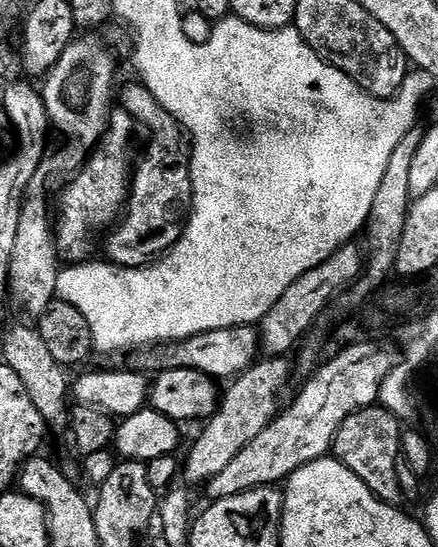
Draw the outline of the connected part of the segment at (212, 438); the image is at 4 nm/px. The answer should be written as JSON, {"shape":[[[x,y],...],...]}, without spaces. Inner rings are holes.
{"shape":[[[269,356],[264,360],[253,363],[249,369],[244,370],[237,378],[224,387],[220,395],[217,410],[200,427],[201,435],[193,442],[185,462],[183,458],[183,478],[189,482],[207,484],[210,479],[221,474],[263,428],[273,423],[279,413],[277,406],[277,393],[289,382],[289,366],[286,359],[281,356]]]}

